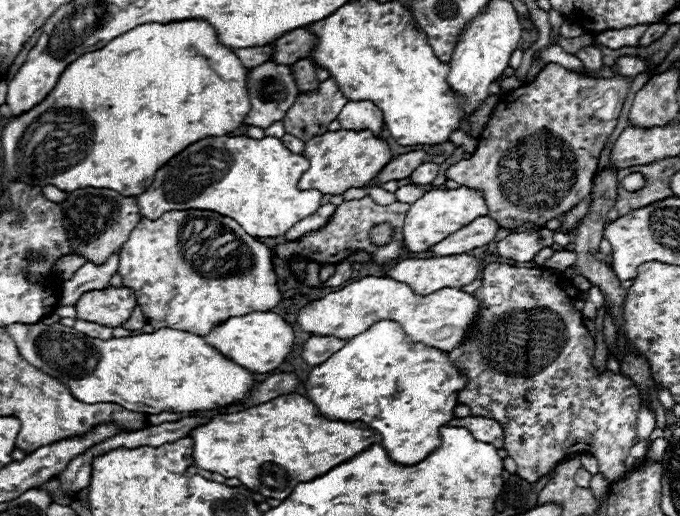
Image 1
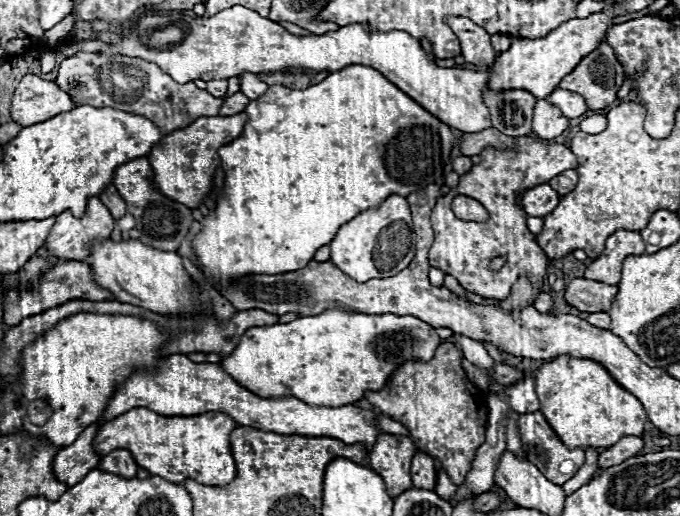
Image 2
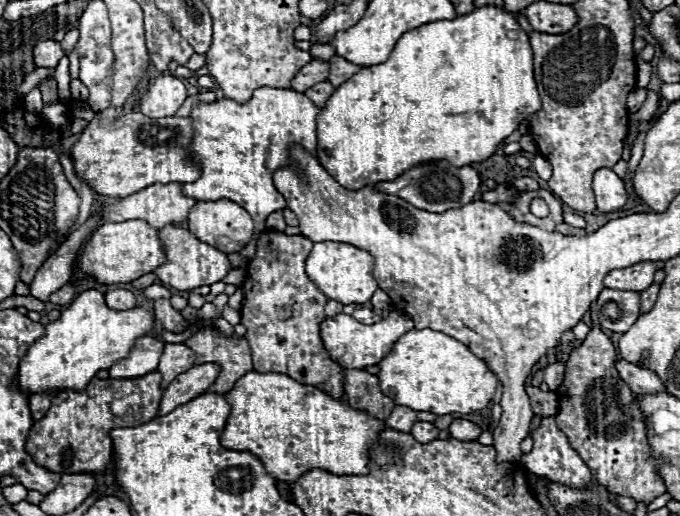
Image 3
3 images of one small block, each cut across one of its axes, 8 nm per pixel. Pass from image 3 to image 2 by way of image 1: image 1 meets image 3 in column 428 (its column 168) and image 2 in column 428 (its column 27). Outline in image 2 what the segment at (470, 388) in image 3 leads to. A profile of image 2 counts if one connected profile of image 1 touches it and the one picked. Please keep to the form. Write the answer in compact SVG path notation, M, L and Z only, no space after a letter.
M326 310L320 316L304 316L286 324L254 326L246 330L240 344L232 350L220 366L246 390L260 398L294 396L310 406L340 408L354 404L366 390L380 390L390 374L406 360L430 360L440 344L436 330L414 316L398 314L348 314L342 310Z

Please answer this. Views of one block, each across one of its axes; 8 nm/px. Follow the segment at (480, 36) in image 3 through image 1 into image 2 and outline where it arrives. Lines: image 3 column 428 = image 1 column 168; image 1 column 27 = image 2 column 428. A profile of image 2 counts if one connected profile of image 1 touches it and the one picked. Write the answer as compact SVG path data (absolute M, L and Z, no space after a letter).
M346 66L306 90L274 84L266 94L252 100L244 112L248 114L248 122L242 134L218 150L226 172L224 188L216 210L202 218L202 228L192 244L206 284L212 288L218 286L218 292L234 282L234 278L242 278L242 274L300 270L356 214L376 208L392 194L408 196L442 178L442 140L448 140L448 124L426 112L374 68Z

